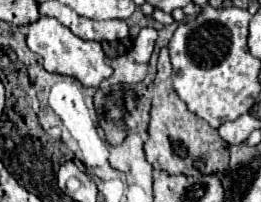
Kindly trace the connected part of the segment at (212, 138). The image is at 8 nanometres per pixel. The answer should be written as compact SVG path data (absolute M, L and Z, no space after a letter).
M162 48L158 56L158 74L154 80L154 98L152 98L150 128L148 128L150 138L144 144L146 160L152 164L154 170L164 170L168 174L186 174L186 176L222 174L228 168L228 144L218 136L218 130L210 128L202 118L198 118L186 108L186 104L178 98L178 94L172 88L170 72L172 66L168 48Z

